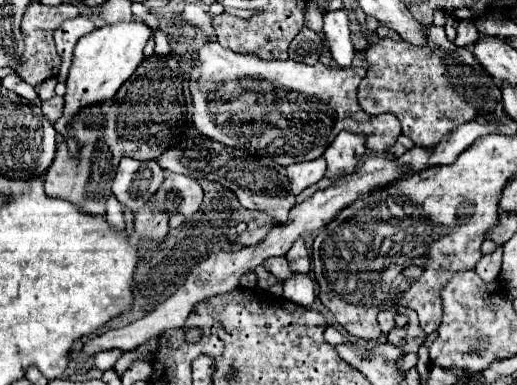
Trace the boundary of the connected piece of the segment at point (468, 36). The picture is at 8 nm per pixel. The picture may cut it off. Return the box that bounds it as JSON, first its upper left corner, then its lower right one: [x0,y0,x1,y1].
[454,20,480,46]

